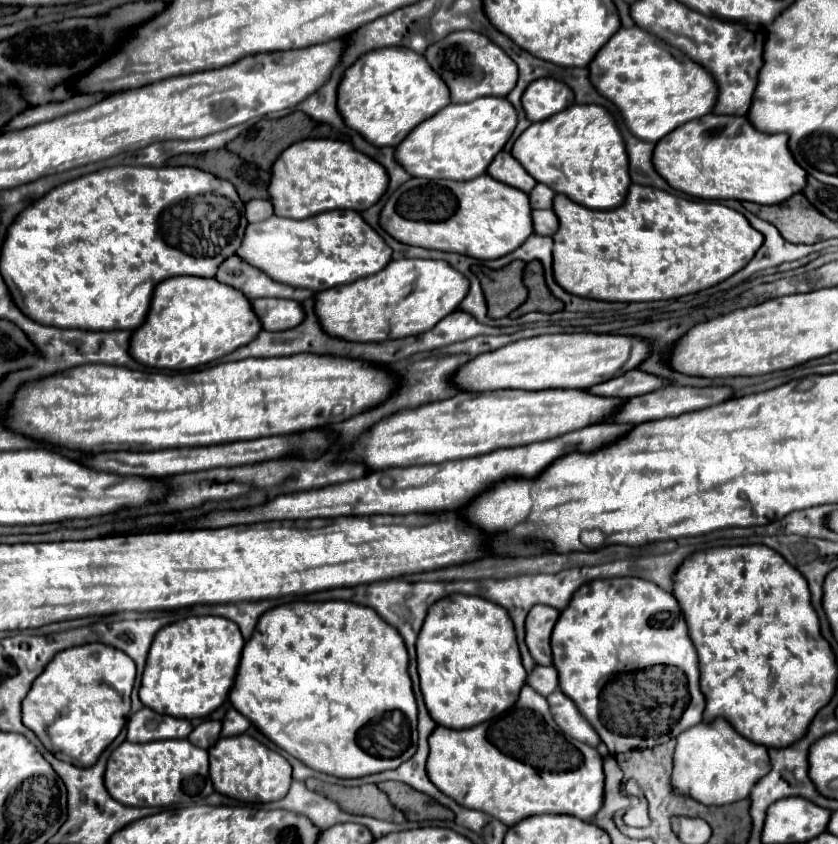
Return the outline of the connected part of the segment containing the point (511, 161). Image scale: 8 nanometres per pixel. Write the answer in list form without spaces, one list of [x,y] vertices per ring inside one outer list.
[[[500,151],[494,157],[494,161],[488,167],[488,175],[494,177],[496,181],[500,181],[500,183],[516,187],[524,193],[528,193],[536,185],[536,181],[526,173],[526,169],[506,151]]]

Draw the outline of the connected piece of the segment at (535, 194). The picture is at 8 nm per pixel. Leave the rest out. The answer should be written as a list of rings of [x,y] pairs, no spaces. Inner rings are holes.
[[[538,183],[530,193],[530,207],[532,209],[550,209],[552,207],[552,199],[554,199],[554,191],[542,183]]]

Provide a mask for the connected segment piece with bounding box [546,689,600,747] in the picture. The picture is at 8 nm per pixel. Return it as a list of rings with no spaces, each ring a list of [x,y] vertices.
[[[556,689],[554,693],[550,693],[548,697],[548,705],[550,705],[550,713],[556,721],[556,725],[562,729],[562,733],[566,737],[572,737],[572,739],[578,739],[586,745],[592,745],[592,747],[598,747],[600,743],[600,737],[598,733],[592,729],[592,725],[578,713],[576,705],[560,691]]]

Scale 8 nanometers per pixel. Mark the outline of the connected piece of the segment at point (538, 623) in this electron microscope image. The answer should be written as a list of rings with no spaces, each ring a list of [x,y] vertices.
[[[534,605],[526,617],[526,645],[538,665],[552,665],[550,633],[560,611],[548,605]]]

